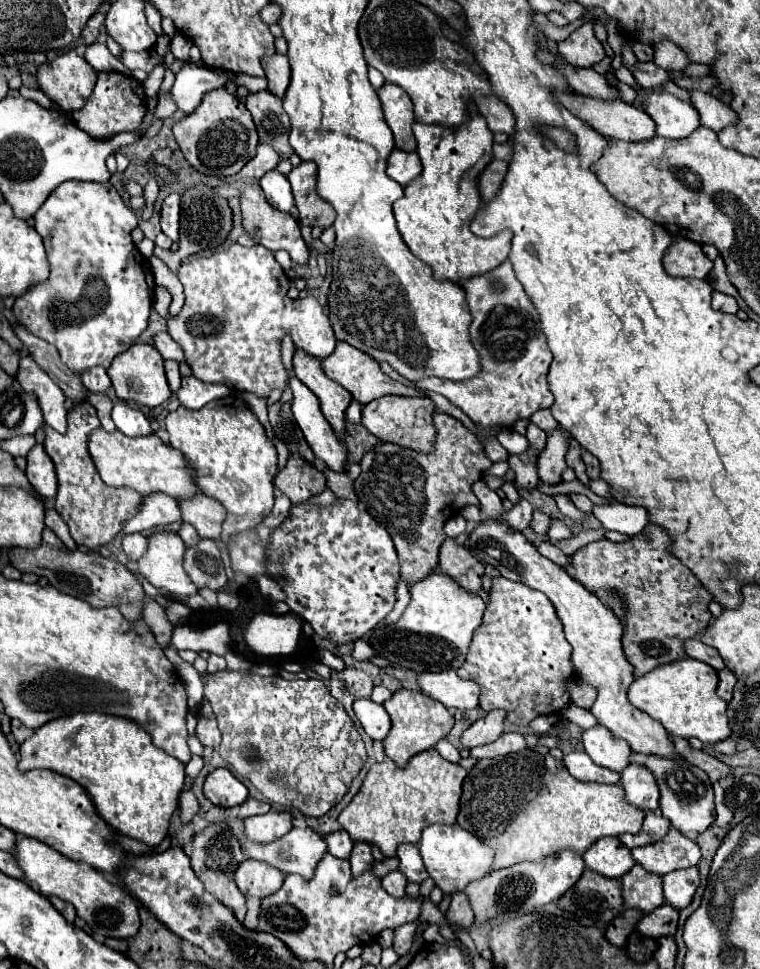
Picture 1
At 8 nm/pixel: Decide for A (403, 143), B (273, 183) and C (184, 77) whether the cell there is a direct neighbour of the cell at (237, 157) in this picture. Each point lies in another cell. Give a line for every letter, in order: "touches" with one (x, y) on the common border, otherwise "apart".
A: apart
B: apart
C: touches (202, 98)

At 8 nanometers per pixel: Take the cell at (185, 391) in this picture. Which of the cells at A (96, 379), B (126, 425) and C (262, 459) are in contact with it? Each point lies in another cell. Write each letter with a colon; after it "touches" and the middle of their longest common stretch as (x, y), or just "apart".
A: apart
B: apart
C: touches (206, 404)

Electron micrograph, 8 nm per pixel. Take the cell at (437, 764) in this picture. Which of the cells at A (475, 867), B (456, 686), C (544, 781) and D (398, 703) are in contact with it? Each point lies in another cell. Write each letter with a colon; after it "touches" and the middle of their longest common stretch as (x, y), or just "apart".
A: touches (433, 823)
B: apart
C: touches (459, 797)
D: touches (409, 759)

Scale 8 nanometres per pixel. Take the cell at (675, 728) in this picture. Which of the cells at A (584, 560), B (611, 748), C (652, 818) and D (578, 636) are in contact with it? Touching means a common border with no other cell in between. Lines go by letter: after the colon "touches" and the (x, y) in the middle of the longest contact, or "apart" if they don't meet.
A: touches (661, 665)
B: apart
C: apart
D: touches (644, 711)

